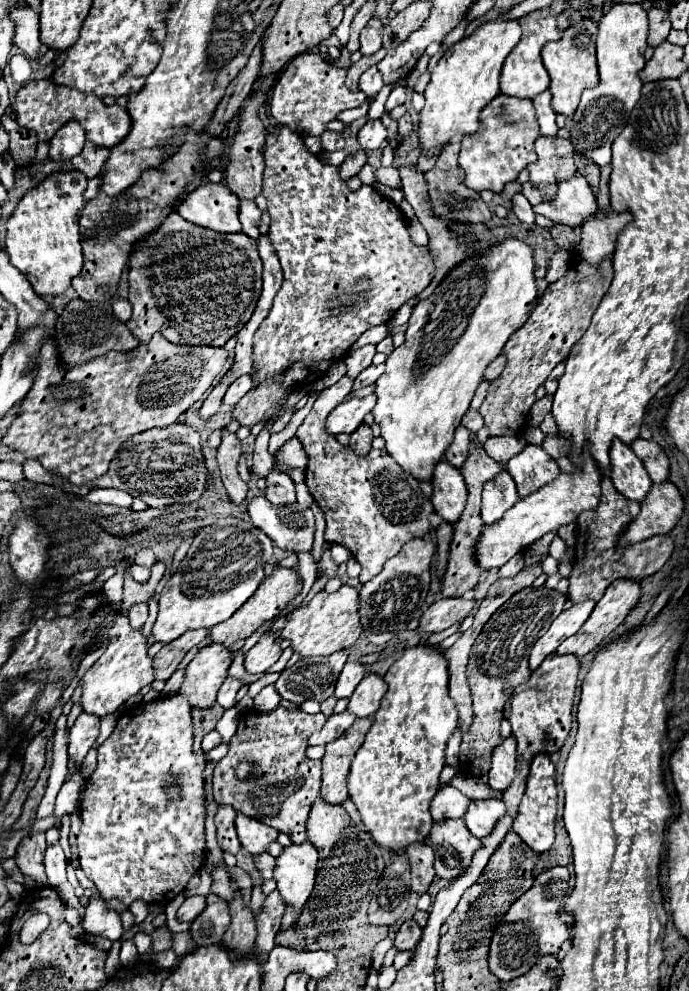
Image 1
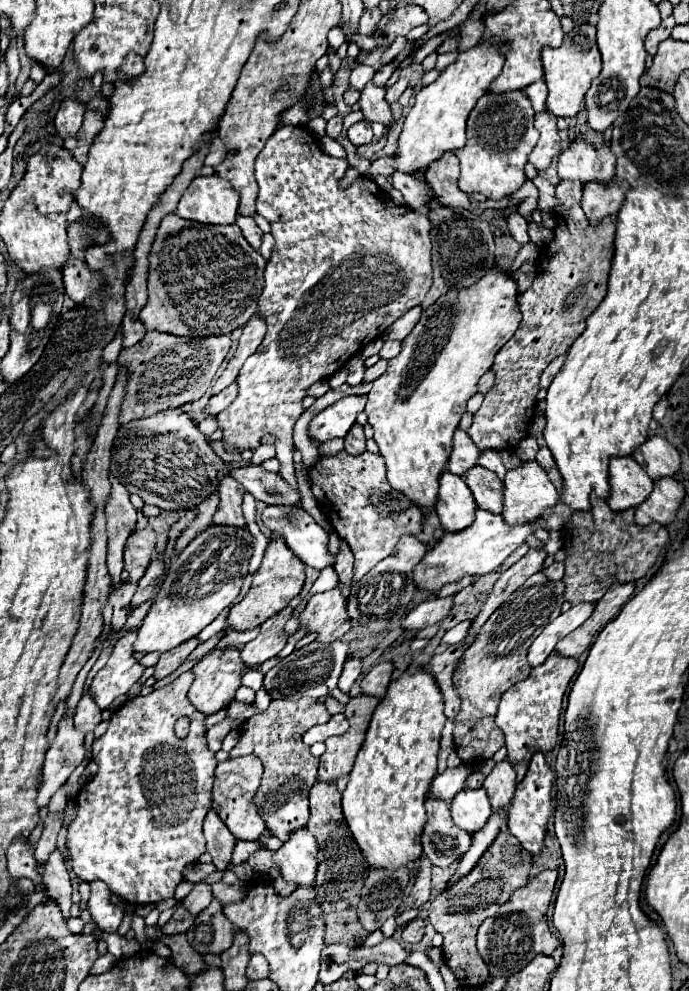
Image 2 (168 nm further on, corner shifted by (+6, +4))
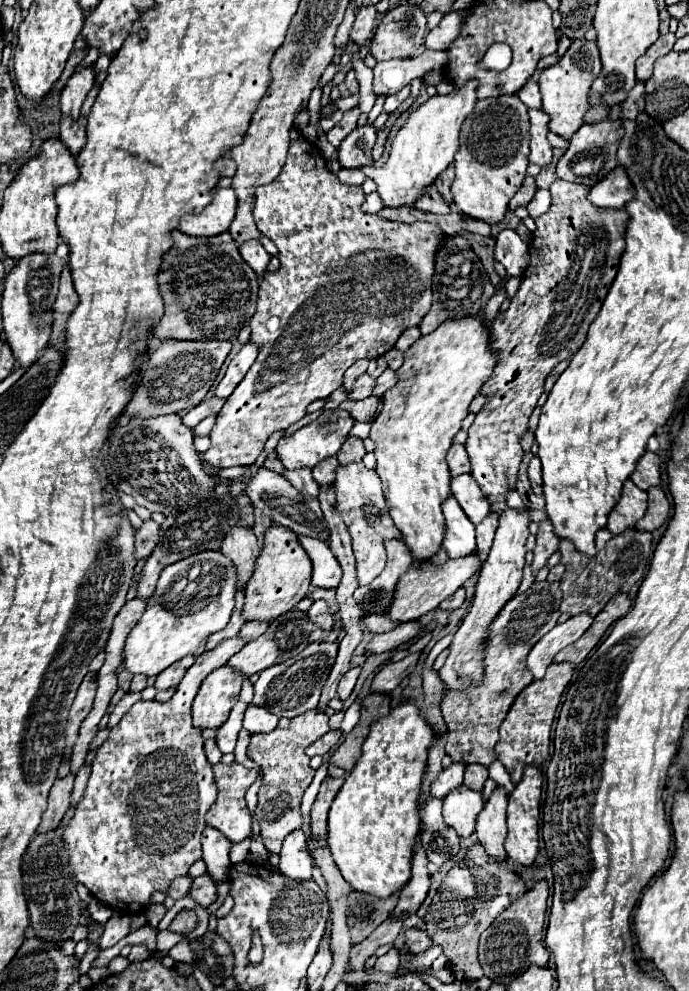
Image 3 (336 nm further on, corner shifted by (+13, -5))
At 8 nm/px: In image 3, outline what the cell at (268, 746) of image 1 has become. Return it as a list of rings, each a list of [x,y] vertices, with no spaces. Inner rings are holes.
[[[312,709],[294,719],[280,719],[278,727],[266,735],[252,735],[248,745],[248,757],[262,767],[264,779],[258,791],[258,805],[254,811],[254,819],[258,819],[262,829],[262,841],[270,853],[280,853],[282,841],[288,833],[302,827],[300,801],[314,777],[314,769],[308,765],[310,757],[306,757],[304,749],[320,739],[328,727],[328,715]]]

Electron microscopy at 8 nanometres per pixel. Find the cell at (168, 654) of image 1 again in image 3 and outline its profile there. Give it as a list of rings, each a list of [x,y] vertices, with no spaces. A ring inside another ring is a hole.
[[[186,657],[186,659],[180,659],[178,663],[172,663],[166,671],[162,671],[162,675],[158,675],[156,677],[156,683],[154,683],[154,687],[156,689],[170,689],[170,687],[176,687],[180,681],[182,681],[182,677],[184,677],[184,673],[188,671],[188,667],[194,663],[194,657]]]

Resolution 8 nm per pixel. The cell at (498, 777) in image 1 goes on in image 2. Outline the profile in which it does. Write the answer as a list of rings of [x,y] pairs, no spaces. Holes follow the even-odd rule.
[[[509,760],[499,762],[493,768],[493,772],[485,778],[485,784],[483,784],[483,788],[487,790],[487,796],[489,796],[493,814],[509,808],[509,804],[513,802],[515,786],[517,786],[517,782],[515,782],[513,766],[509,764]]]

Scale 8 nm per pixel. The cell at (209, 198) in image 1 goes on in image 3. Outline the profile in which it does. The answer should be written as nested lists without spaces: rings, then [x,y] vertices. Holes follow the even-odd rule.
[[[232,189],[212,191],[212,203],[206,205],[200,213],[186,213],[180,219],[178,229],[194,237],[212,237],[228,231],[236,213],[236,195]]]

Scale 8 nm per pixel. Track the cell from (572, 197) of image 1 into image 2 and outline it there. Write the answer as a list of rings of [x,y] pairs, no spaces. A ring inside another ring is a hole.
[[[577,138],[559,154],[557,172],[561,180],[609,182],[615,174],[615,154],[607,142],[595,148],[583,138]]]

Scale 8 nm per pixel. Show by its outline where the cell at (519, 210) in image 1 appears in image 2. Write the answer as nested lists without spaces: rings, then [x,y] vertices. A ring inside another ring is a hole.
[[[513,212],[507,218],[507,226],[509,226],[509,232],[511,232],[511,236],[513,236],[515,242],[521,242],[521,246],[525,246],[529,242],[529,236],[527,236],[527,220],[523,216],[519,216],[517,212]]]

